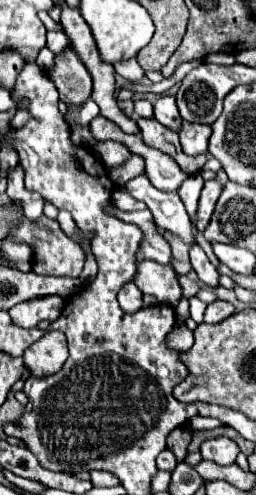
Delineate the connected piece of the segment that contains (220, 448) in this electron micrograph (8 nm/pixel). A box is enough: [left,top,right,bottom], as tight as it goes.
[201,437,239,465]

